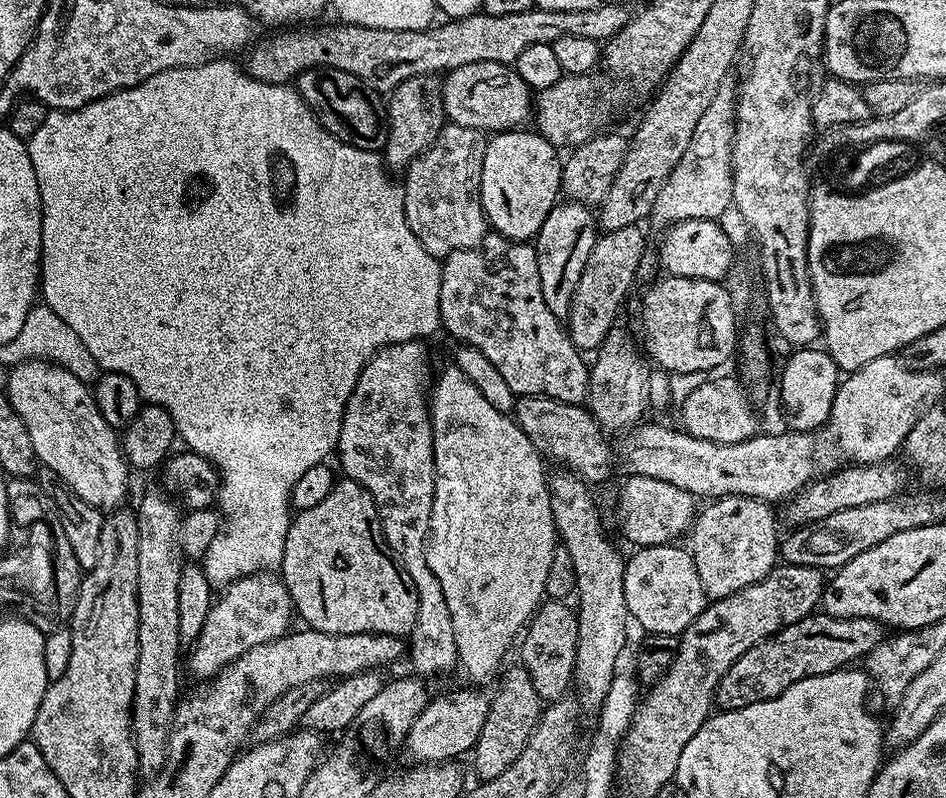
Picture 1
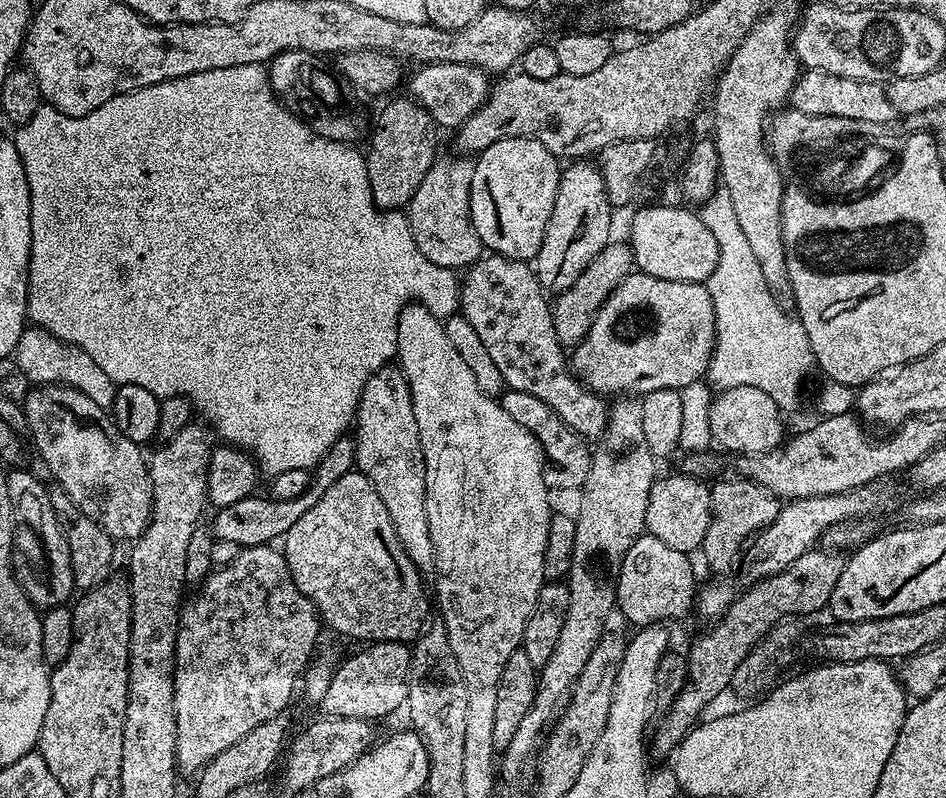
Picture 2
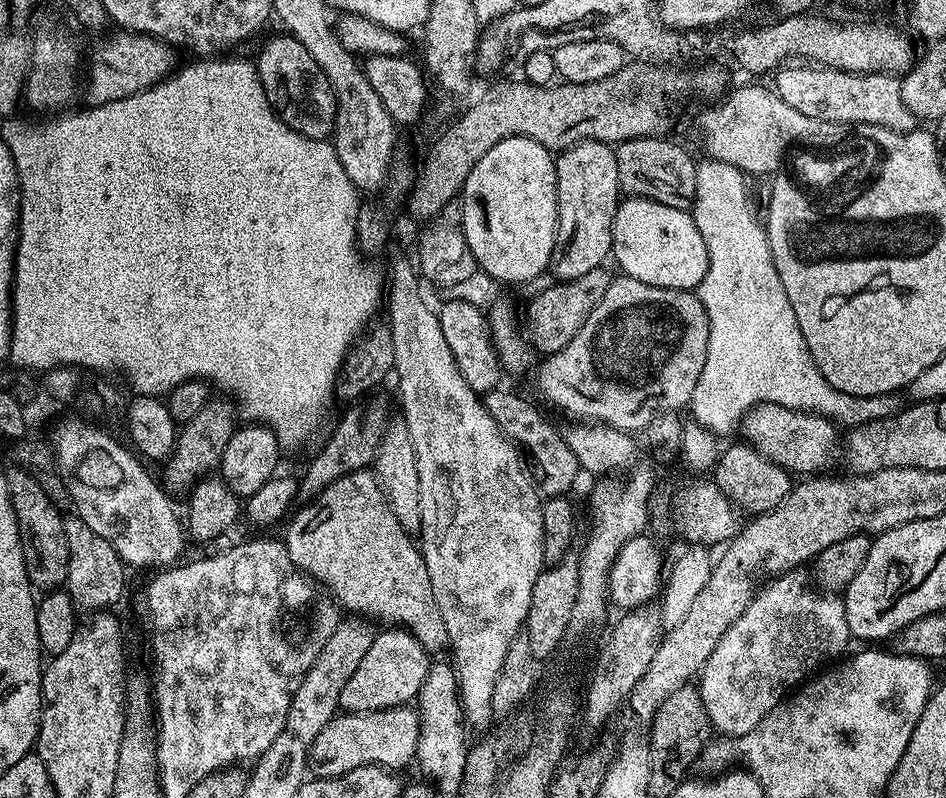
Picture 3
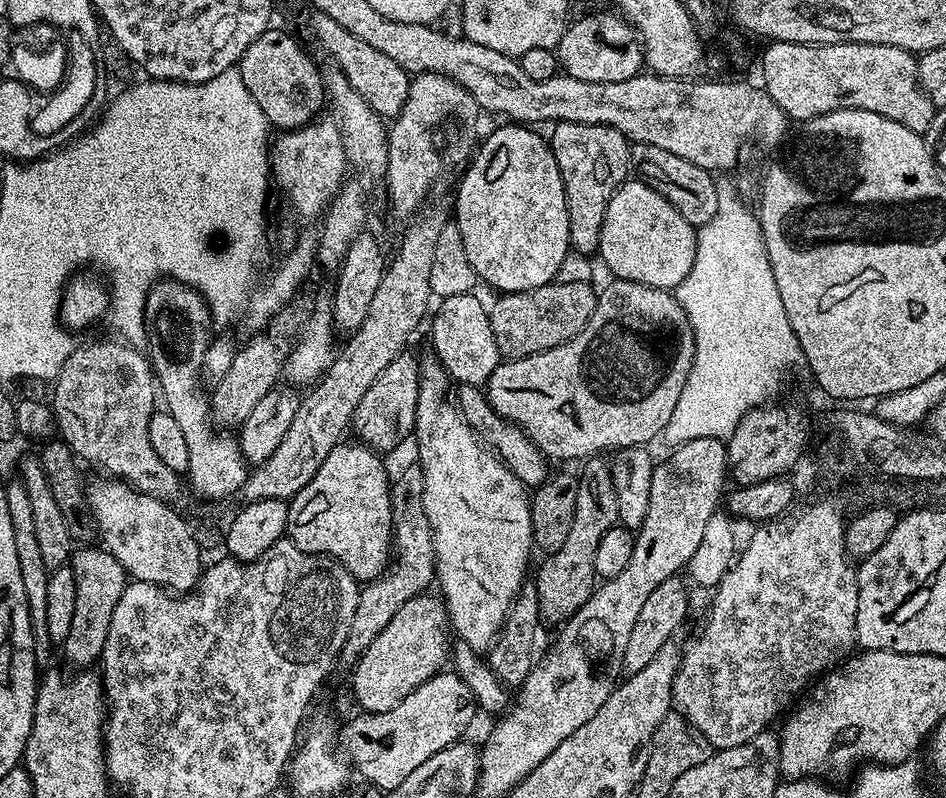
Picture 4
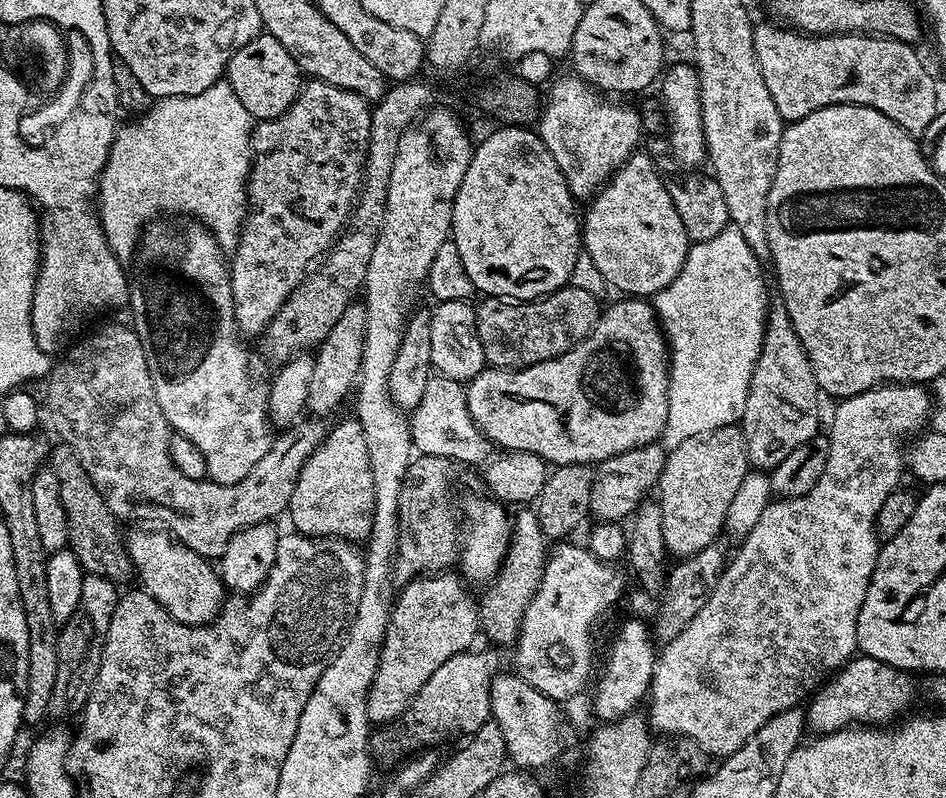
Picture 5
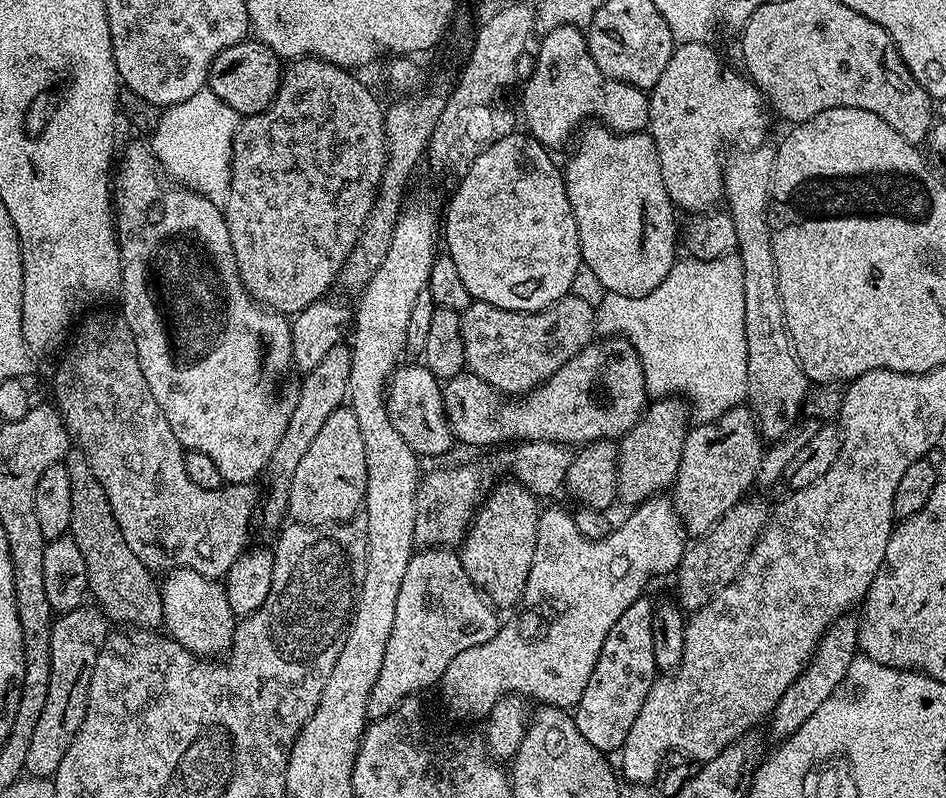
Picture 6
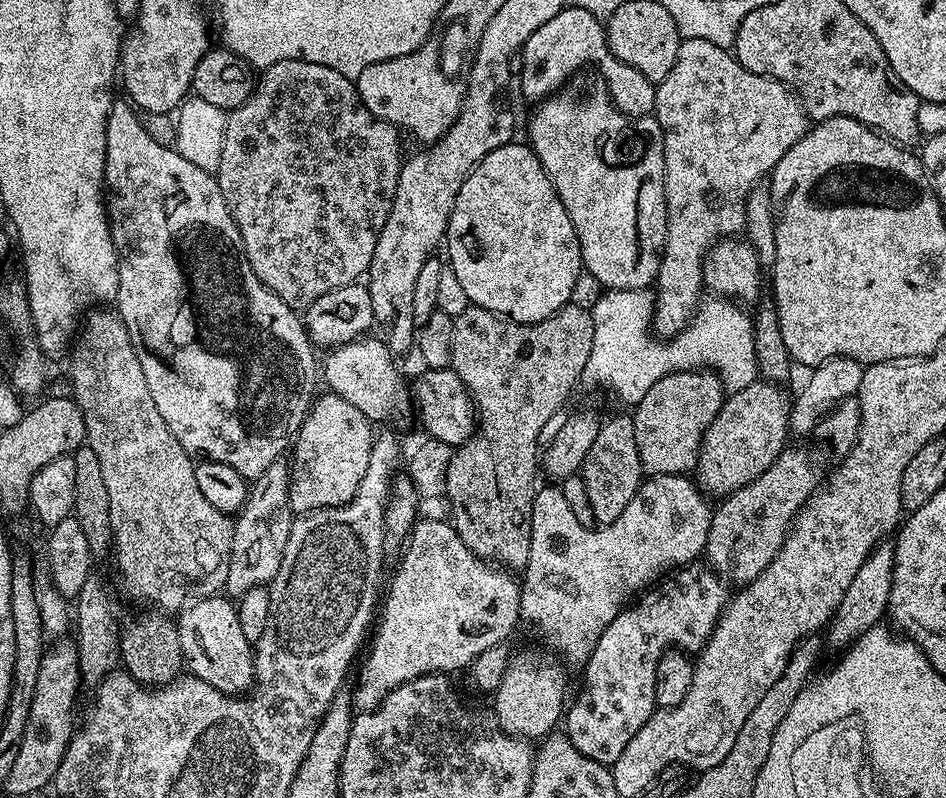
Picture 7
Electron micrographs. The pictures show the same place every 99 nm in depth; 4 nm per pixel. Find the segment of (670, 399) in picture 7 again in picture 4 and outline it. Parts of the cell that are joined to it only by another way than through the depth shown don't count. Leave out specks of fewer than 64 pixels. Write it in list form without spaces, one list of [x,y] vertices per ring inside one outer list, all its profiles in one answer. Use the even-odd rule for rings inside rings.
[[[607,467],[579,473],[578,479],[578,502],[574,506],[574,522],[570,526],[570,535],[566,542],[562,542],[562,550],[544,558],[534,577],[541,621],[548,623],[549,620],[555,626],[567,622],[596,591],[598,577],[594,554],[598,554],[598,542],[602,542],[602,534],[617,527],[620,518],[618,498],[612,491],[612,478]]]

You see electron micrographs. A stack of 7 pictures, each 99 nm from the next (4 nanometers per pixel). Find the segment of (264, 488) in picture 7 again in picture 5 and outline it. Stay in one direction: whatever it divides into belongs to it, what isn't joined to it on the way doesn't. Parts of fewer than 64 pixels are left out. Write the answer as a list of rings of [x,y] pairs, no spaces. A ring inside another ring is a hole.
[[[353,302],[346,306],[346,310],[342,310],[342,314],[338,318],[336,322],[334,322],[334,326],[330,326],[330,330],[326,334],[326,338],[320,341],[318,347],[314,352],[314,375],[310,378],[310,390],[308,391],[308,407],[307,411],[311,413],[313,417],[316,418],[324,418],[324,415],[327,412],[332,412],[336,408],[336,403],[339,402],[340,399],[343,398],[344,395],[349,395],[349,392],[353,389],[353,386],[357,383],[359,374],[360,374],[360,363],[362,362],[362,346],[364,345],[364,339],[366,338],[366,310],[364,309],[363,303]]]

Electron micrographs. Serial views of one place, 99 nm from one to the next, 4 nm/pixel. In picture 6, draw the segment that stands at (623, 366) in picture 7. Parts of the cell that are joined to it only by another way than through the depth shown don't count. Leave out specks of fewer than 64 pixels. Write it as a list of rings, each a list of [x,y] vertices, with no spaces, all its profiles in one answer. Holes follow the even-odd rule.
[[[739,255],[713,260],[677,259],[662,286],[650,290],[650,294],[630,298],[606,292],[595,309],[597,333],[604,338],[626,338],[640,356],[649,397],[668,398],[675,394],[683,398],[690,405],[690,416],[696,424],[717,420],[726,410],[745,403],[746,294],[742,290]]]

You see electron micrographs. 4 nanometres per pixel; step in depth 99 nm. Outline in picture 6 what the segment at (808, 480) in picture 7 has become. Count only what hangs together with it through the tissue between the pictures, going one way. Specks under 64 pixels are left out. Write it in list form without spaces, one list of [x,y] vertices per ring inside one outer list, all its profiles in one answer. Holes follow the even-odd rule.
[[[745,498],[724,515],[718,523],[695,542],[689,543],[680,560],[680,567],[674,573],[676,588],[680,591],[678,604],[684,610],[695,610],[707,604],[717,592],[736,580],[736,576],[744,569],[745,562],[752,548],[760,539],[760,533],[768,524],[769,505],[760,500]]]

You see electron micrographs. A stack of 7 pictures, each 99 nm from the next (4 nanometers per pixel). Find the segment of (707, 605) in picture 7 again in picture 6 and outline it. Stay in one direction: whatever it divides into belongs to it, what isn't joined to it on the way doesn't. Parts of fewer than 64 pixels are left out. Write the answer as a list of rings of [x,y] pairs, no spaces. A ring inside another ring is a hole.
[[[648,598],[638,599],[614,626],[610,626],[594,674],[590,674],[590,682],[586,682],[586,690],[582,690],[582,698],[574,709],[578,730],[605,754],[624,747],[626,734],[630,734],[630,726],[634,726],[634,718],[638,718],[638,710],[642,710],[642,702],[646,702],[646,694],[650,694],[652,684],[658,678],[651,634],[653,607],[653,601]]]

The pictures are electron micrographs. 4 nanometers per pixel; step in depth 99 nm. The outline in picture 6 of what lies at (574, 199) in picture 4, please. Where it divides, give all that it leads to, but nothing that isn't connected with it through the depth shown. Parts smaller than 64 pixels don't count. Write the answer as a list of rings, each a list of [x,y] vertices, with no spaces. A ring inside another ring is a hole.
[[[562,25],[557,29],[543,33],[540,49],[535,49],[536,69],[528,80],[523,81],[524,93],[518,100],[518,108],[522,113],[522,120],[528,123],[527,135],[534,137],[549,150],[557,150],[568,139],[577,135],[578,129],[593,116],[593,121],[603,127],[611,128],[613,132],[642,132],[648,126],[648,97],[649,93],[642,88],[635,88],[621,80],[610,78],[598,70],[594,58],[588,53],[587,35],[577,25]]]

